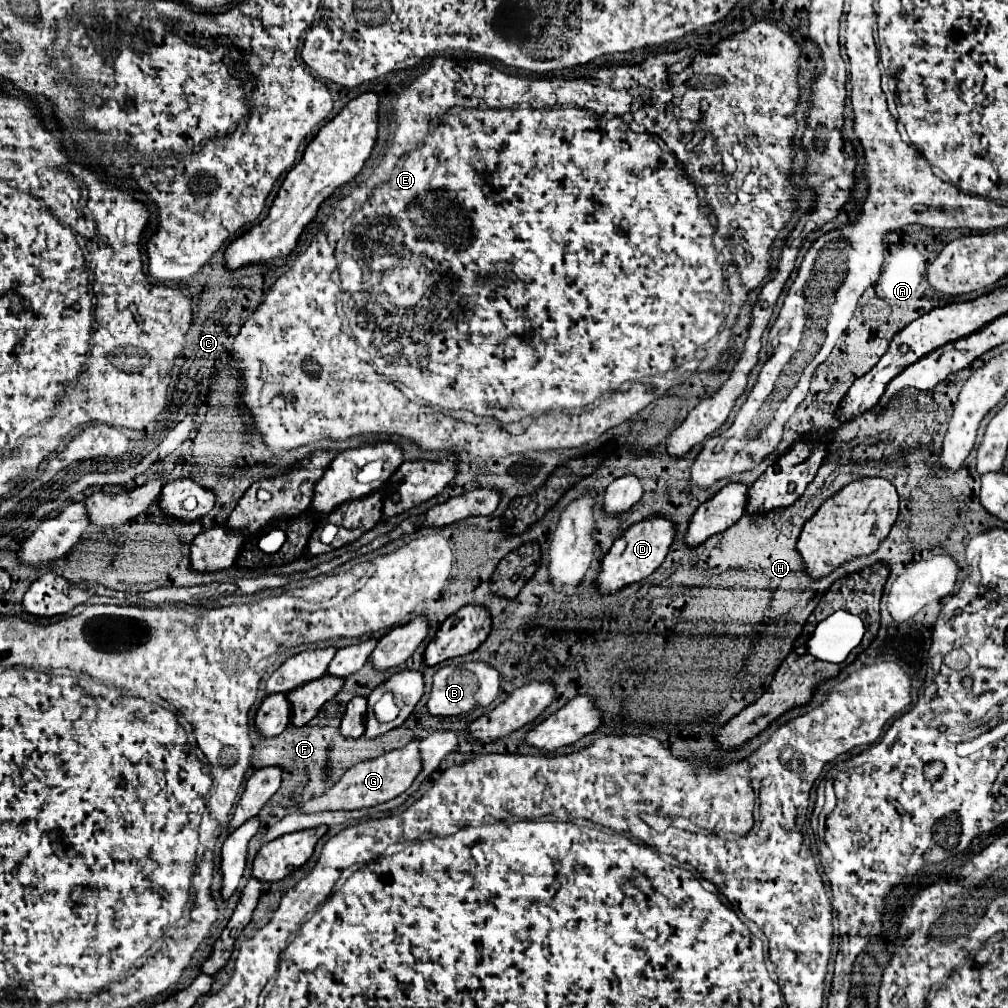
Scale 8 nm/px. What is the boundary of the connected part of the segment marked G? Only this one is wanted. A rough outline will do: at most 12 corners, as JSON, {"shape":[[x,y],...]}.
{"shape":[[415,737],[353,765],[301,811],[363,809],[411,787],[423,769]]}

